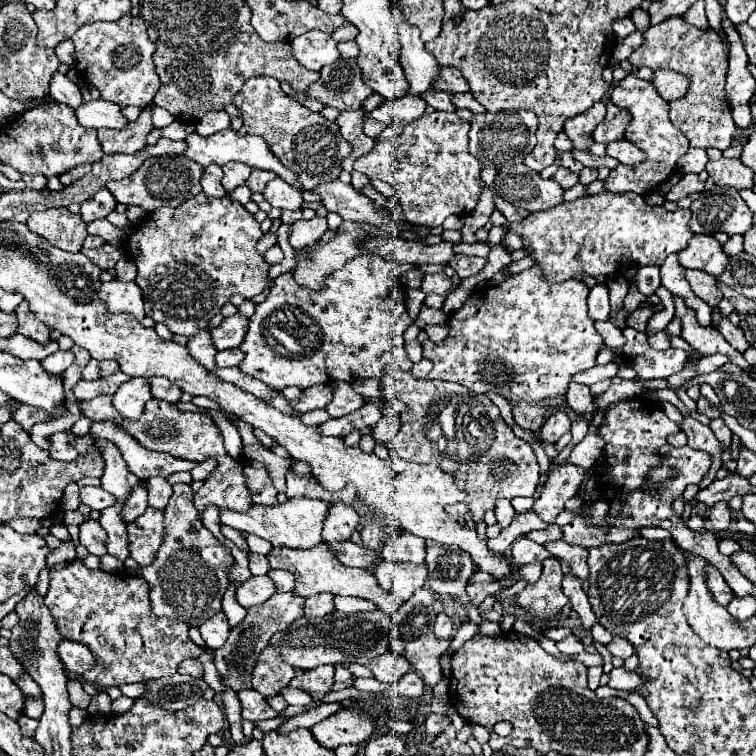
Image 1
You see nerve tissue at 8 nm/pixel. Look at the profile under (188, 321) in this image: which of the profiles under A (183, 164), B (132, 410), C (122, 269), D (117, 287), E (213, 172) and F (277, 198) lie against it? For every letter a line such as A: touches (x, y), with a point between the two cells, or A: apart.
A: touches (175, 207)
B: apart
C: touches (133, 264)
D: touches (142, 295)
E: touches (213, 196)
F: apart

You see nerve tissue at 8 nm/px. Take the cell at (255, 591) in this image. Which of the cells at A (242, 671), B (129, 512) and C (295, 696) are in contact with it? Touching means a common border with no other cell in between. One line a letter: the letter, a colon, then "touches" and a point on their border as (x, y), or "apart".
A: touches (263, 603)
B: apart
C: apart

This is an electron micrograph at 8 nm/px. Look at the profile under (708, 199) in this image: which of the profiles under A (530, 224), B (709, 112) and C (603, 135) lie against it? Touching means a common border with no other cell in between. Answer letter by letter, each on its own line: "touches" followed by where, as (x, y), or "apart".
A: touches (688, 222)
B: apart
C: apart

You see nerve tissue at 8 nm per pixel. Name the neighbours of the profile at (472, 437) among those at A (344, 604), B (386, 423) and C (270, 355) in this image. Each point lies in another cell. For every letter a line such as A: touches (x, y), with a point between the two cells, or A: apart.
A: apart
B: touches (399, 429)
C: touches (385, 367)

